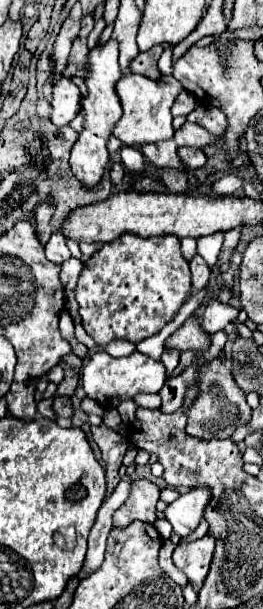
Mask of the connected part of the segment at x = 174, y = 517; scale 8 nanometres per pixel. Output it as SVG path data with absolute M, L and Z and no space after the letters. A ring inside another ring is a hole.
M193 488L185 494L181 494L175 502L171 502L165 508L165 518L171 522L173 532L179 538L189 536L203 518L205 504L209 502L209 490L207 488Z

